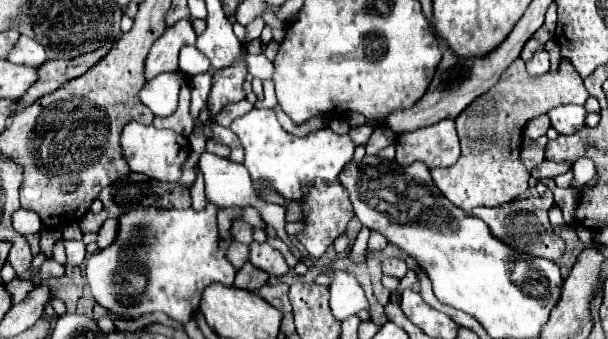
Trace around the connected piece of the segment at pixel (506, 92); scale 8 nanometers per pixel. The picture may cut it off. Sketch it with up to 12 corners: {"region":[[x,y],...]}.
{"region":[[521,59],[455,119],[461,157],[433,181],[465,211],[529,187],[525,125],[585,105],[567,59]]}

